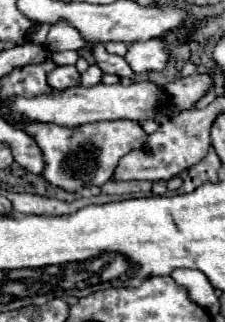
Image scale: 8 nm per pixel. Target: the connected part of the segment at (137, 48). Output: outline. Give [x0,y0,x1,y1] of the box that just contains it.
[125,38,169,72]

